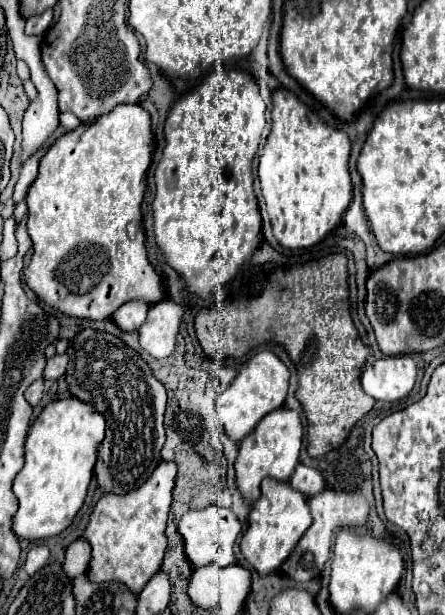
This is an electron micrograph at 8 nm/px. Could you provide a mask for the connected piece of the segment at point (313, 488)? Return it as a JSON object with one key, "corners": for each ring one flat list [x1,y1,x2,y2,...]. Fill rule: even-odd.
{"corners":[[299,463,295,467,295,473,291,475,289,483,291,483,293,489,301,491,305,497,311,497,315,493,321,493,325,489,323,475,317,469,311,469,311,467,303,465,303,463]]}

